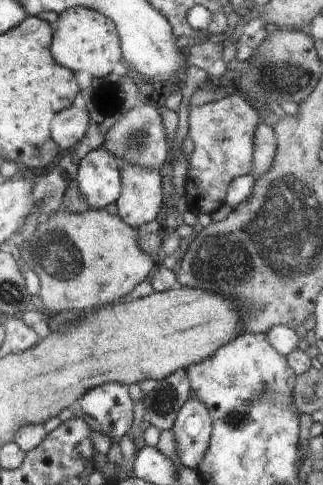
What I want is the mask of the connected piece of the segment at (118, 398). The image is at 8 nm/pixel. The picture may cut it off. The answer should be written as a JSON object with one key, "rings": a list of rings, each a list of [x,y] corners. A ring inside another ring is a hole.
{"rings":[[[107,383],[92,388],[81,399],[84,414],[100,423],[101,430],[112,442],[112,457],[120,440],[133,430],[136,405],[130,399],[127,386]]]}

